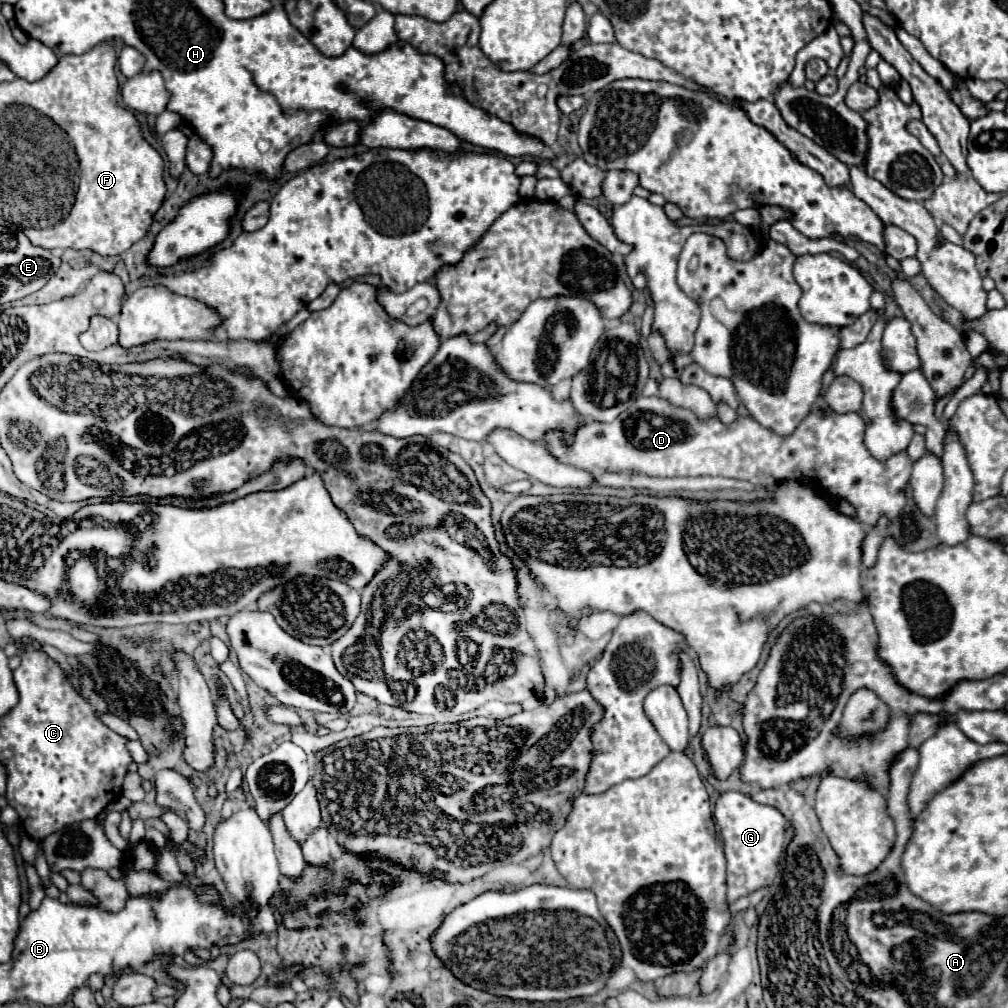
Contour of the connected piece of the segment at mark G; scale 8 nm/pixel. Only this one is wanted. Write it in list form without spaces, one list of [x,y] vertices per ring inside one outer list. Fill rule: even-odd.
[[[728,791],[716,801],[714,819],[720,827],[728,861],[728,903],[772,885],[774,877],[778,875],[780,855],[784,851],[784,831],[788,827],[784,815],[774,807],[756,803],[744,793]]]

